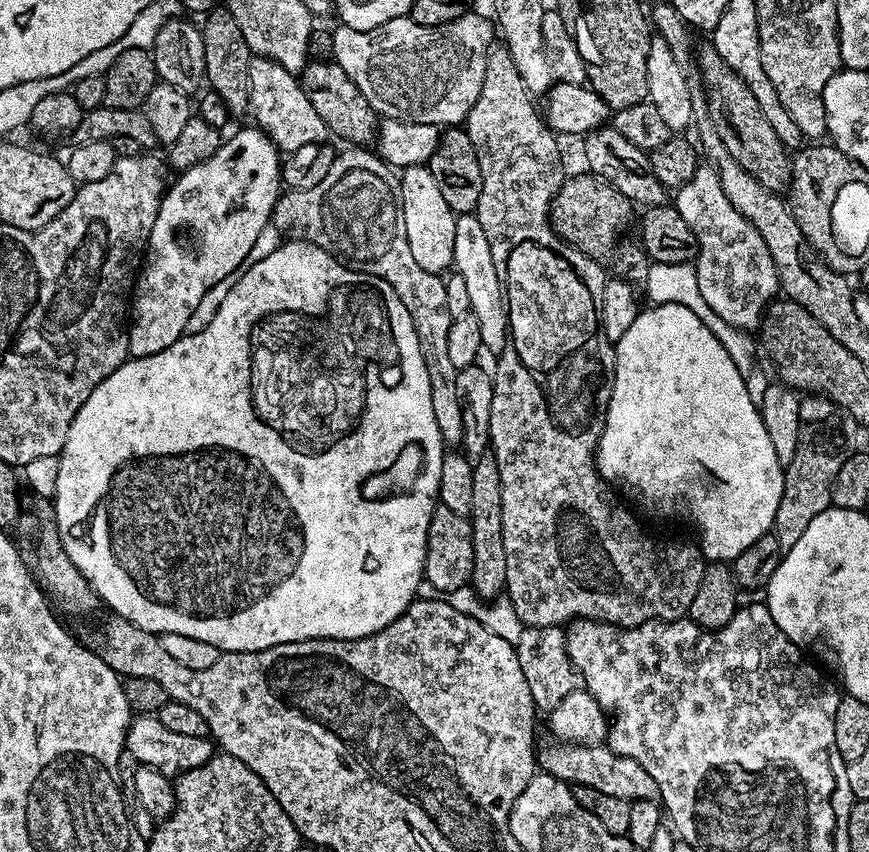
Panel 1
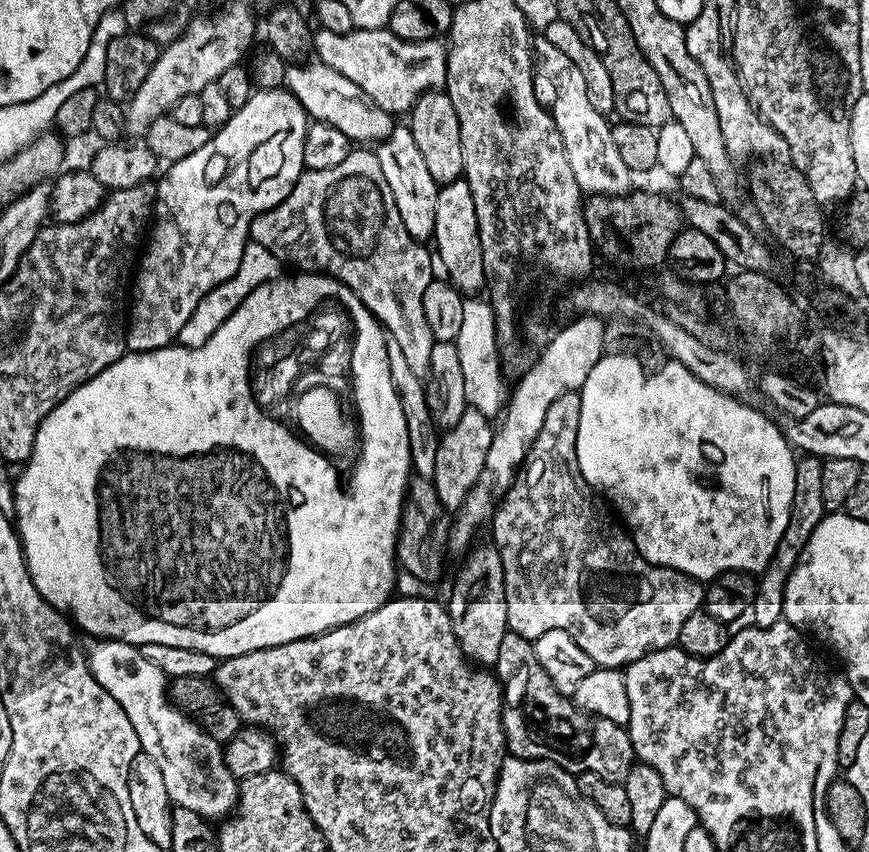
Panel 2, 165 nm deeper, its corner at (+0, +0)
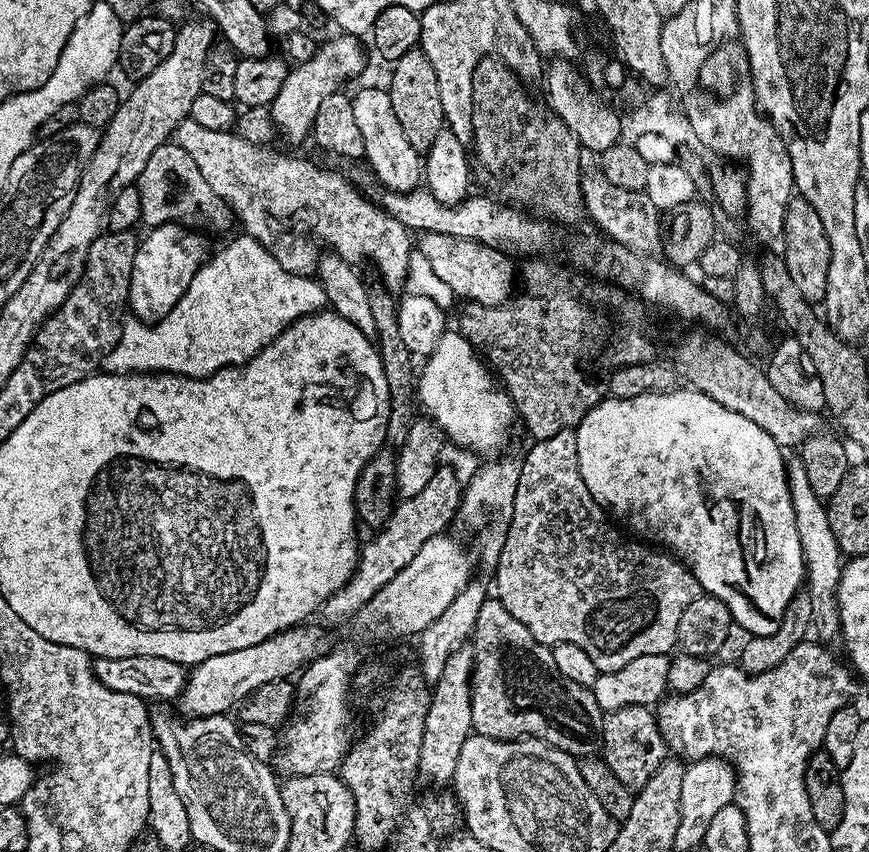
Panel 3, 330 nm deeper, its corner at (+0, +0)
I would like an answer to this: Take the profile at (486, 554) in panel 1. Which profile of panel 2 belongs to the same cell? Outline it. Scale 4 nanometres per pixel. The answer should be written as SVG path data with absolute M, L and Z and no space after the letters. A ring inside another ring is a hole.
M485 542L481 548L473 547L463 560L464 565L457 570L456 581L452 584L452 593L446 599L450 622L454 626L454 638L469 661L480 666L492 666L488 664L500 660L502 638L509 632L502 558L495 546Z

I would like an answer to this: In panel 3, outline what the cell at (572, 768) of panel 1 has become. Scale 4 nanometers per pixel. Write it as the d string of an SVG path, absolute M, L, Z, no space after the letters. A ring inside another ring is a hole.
M488 598L481 606L470 637L470 647L472 727L475 735L489 736L495 740L541 740L543 744L569 752L577 758L594 756L601 751L605 713L598 706L592 689L578 686L578 682L570 682L570 678L566 678L554 663L551 647L538 642L538 638L534 638L534 634L530 634L530 630L526 630L526 626L522 626L522 622L518 622L518 618L514 618L514 614L510 614L500 600Z

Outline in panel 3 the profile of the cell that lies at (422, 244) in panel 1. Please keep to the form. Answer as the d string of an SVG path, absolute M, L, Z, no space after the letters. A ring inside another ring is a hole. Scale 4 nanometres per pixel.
M364 88L360 93L352 96L354 106L354 119L358 121L358 130L362 133L364 143L363 159L368 160L370 167L376 171L376 176L385 185L385 189L391 192L412 192L422 184L422 156L421 153L410 146L406 134L402 134L402 125L398 123L398 117L394 115L394 105L390 102L390 94L383 88Z

